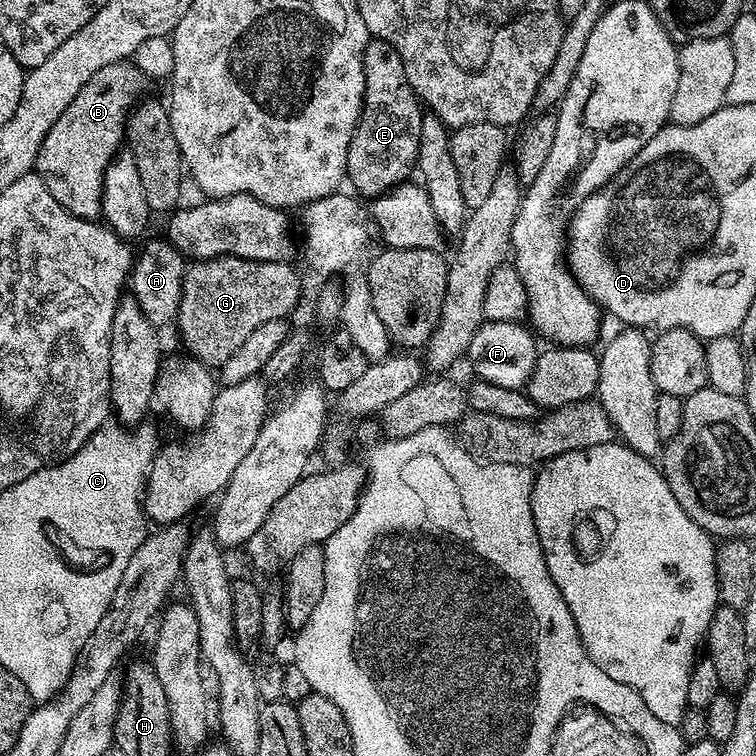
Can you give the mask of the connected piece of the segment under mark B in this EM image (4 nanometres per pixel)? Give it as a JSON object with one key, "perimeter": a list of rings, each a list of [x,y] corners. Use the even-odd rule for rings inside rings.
{"perimeter":[[[128,60],[102,66],[102,70],[78,90],[74,102],[62,110],[62,118],[50,126],[50,134],[46,134],[42,150],[38,150],[34,171],[46,190],[54,194],[54,202],[61,204],[70,214],[84,220],[96,220],[100,216],[104,171],[125,143],[128,113],[137,103],[144,82],[146,76]]]}

